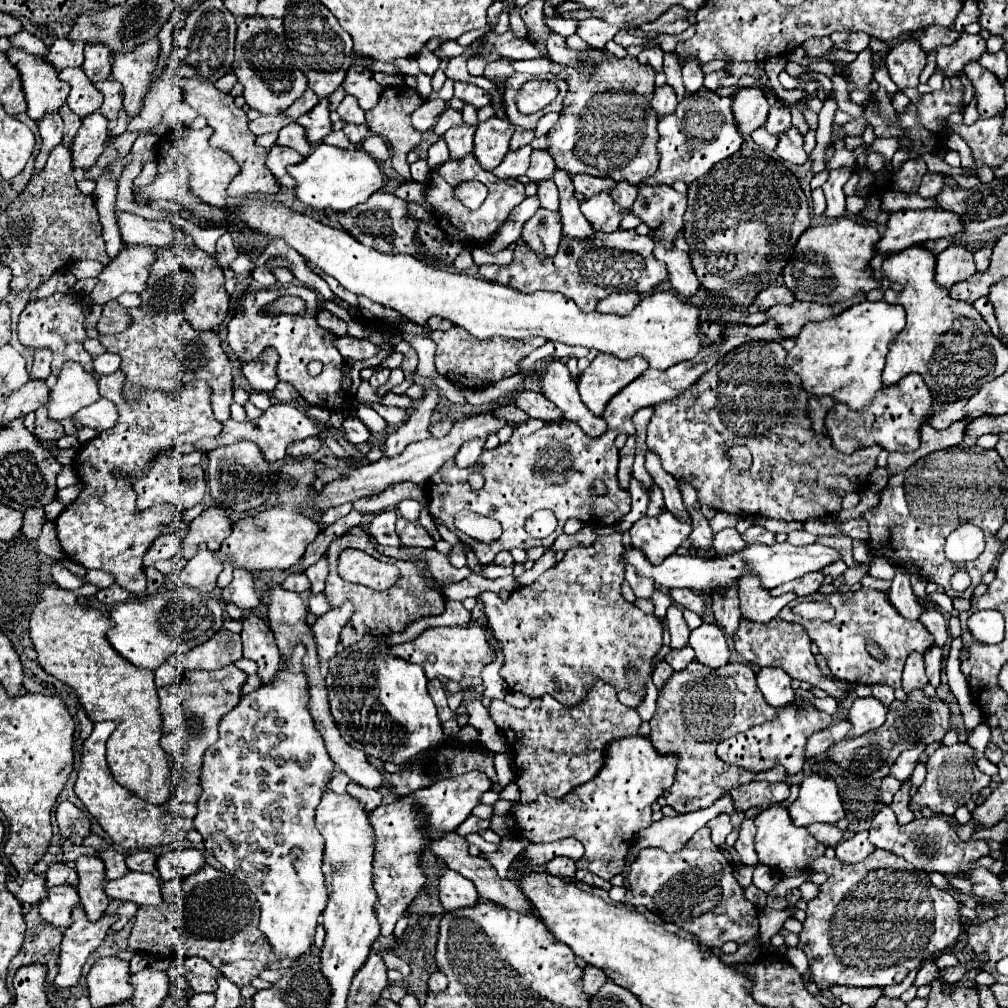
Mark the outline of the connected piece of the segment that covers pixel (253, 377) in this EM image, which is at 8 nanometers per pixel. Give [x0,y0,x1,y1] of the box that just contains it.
[243,360,279,394]

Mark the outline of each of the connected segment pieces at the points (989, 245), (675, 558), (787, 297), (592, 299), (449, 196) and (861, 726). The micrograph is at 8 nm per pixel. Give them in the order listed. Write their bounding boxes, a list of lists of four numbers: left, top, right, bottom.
[[973,238,997,270],[621,542,841,592],[753,286,795,310],[479,230,667,310],[425,154,525,248],[847,696,887,736]]

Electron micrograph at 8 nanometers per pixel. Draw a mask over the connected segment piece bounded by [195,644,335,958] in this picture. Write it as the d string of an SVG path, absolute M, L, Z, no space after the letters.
M297 644L293 648L291 660L283 662L279 672L275 674L275 680L261 684L257 690L253 690L251 694L245 694L239 704L227 712L221 722L219 722L219 740L205 752L203 756L203 770L201 770L201 788L203 794L199 798L199 814L195 816L195 830L203 836L203 844L205 850L209 850L217 862L223 864L225 870L229 870L235 878L239 878L241 882L245 882L249 886L249 890L255 894L257 902L261 904L261 922L259 922L259 930L269 938L273 950L277 956L281 958L297 958L301 954L307 954L311 950L313 944L313 936L315 936L315 926L319 924L319 916L323 912L323 908L327 906L327 888L325 888L325 876L323 876L323 836L317 832L315 828L315 808L323 796L323 792L329 786L329 780L335 772L335 762L331 760L323 738L319 736L317 728L315 728L315 720L311 720L311 710L307 708L307 700L309 700L309 692L307 692L307 674L303 672L303 656L307 652L305 644Z

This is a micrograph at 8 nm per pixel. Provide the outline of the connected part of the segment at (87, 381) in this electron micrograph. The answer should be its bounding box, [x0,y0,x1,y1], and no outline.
[49,362,101,420]

